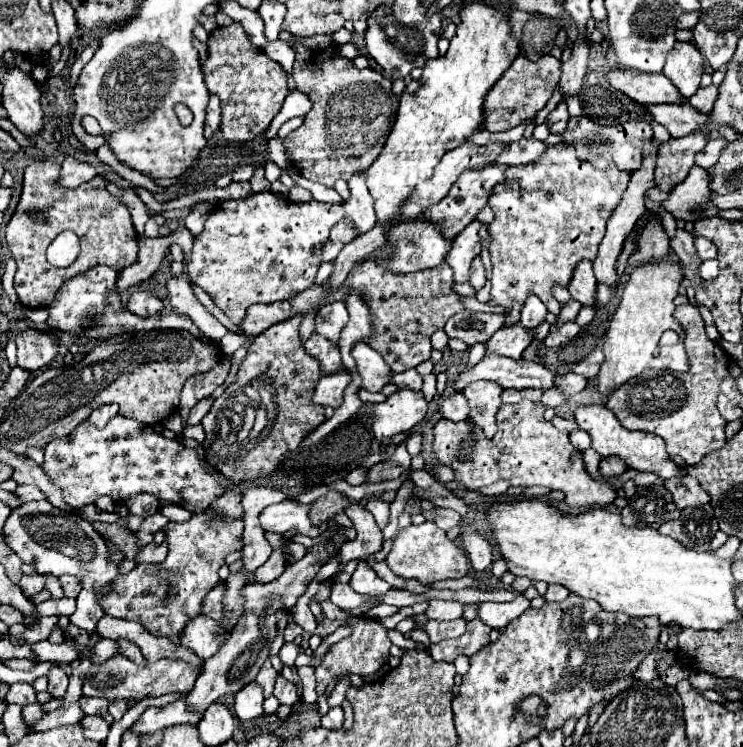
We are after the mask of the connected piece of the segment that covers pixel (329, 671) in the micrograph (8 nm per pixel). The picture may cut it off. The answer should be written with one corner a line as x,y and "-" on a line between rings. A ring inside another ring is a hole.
351,617
349,621
345,621
353,627
353,635
335,643
331,647
331,651
323,657
323,663
315,669
317,675
317,693
325,693
327,685
331,683
331,679
335,679
335,675
347,675
347,673
355,673
361,677
367,675
375,675
385,663
385,657
389,654
391,641
387,637
387,629
375,621
375,619
367,619
367,617

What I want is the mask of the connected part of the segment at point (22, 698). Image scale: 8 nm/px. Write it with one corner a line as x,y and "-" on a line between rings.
15,683
15,685
11,685
5,701
7,703
19,703
19,705
37,703
37,691
29,683

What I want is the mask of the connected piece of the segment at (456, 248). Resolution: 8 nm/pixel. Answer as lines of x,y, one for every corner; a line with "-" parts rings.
473,221
455,237
453,249
447,255
447,263
451,265
451,269
455,273
455,283
469,281
471,261
473,261
473,257
477,257
481,253
479,229
481,229
481,223

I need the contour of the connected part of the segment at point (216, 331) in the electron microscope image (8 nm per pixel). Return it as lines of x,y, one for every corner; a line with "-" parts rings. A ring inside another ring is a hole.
169,279
167,289
171,307
181,315
187,315
207,337
211,337
211,341
217,341
227,333
227,329
197,301
187,279

